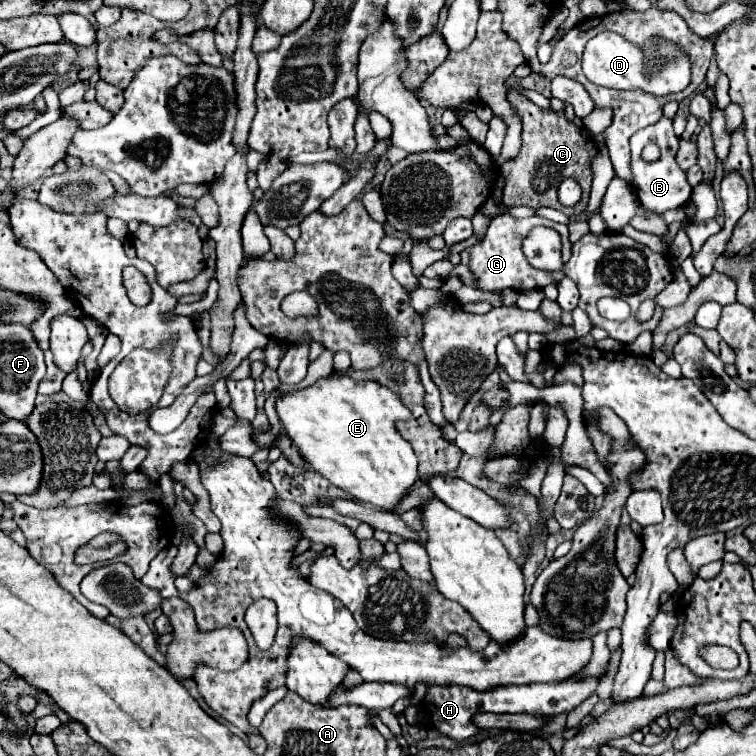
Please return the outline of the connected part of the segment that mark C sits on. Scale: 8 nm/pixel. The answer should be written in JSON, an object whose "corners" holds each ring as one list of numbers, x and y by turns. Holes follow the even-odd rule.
{"corners":[[515,86,507,90,507,102,515,108,515,112,521,118,523,146,515,158,501,164,501,174,505,178,503,202,509,206,531,206,531,208,549,206,549,208,561,210,567,216,583,212,587,208,589,192,591,192,591,158,597,152,597,146,595,146,591,134,587,130,577,130,577,126,573,122,569,122,563,112,551,114,551,112,535,106],[567,176,577,178,577,182,583,188,581,200,571,208,561,206,557,200,557,186]]}

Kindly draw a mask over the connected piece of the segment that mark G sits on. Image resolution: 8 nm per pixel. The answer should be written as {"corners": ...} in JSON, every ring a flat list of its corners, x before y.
{"corners":[[499,214,491,220,489,224,489,230,485,234,485,238,463,250,461,252,461,262,465,266,471,268,471,272,475,272,477,280,479,280,479,290,495,290,495,288,511,288,511,290,517,290,517,292,523,292,523,290,533,290,533,288,543,288,547,284,553,284,553,282,559,282,565,274,563,272,545,272,545,270,537,270,533,268,525,254,523,254,523,248,521,248,521,240,529,234,531,228,535,226,549,226,553,230,557,230,561,236,562,241,562,260,569,260,571,256,571,242,569,242,569,232,567,232,567,226,565,224,559,224,559,222,553,222,553,220,547,220,547,218,539,218,539,216,529,216,529,218,511,218,509,214]]}

